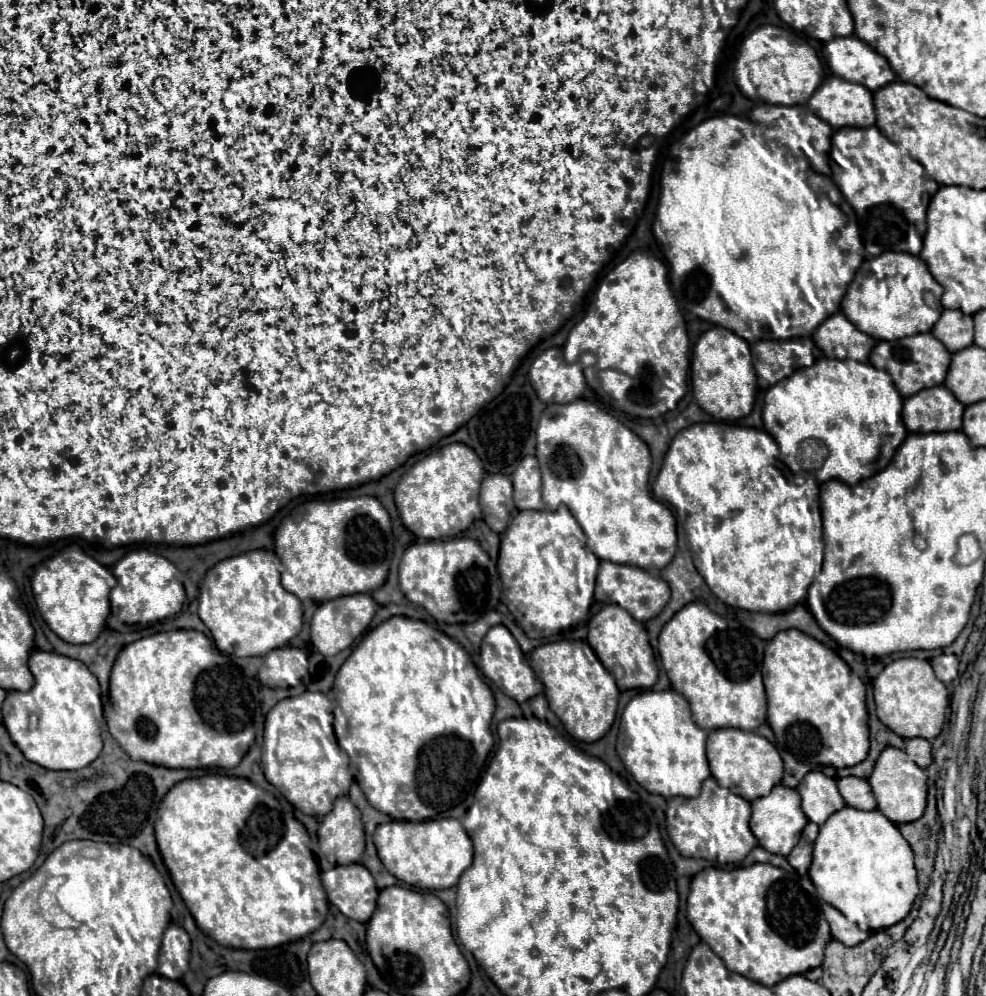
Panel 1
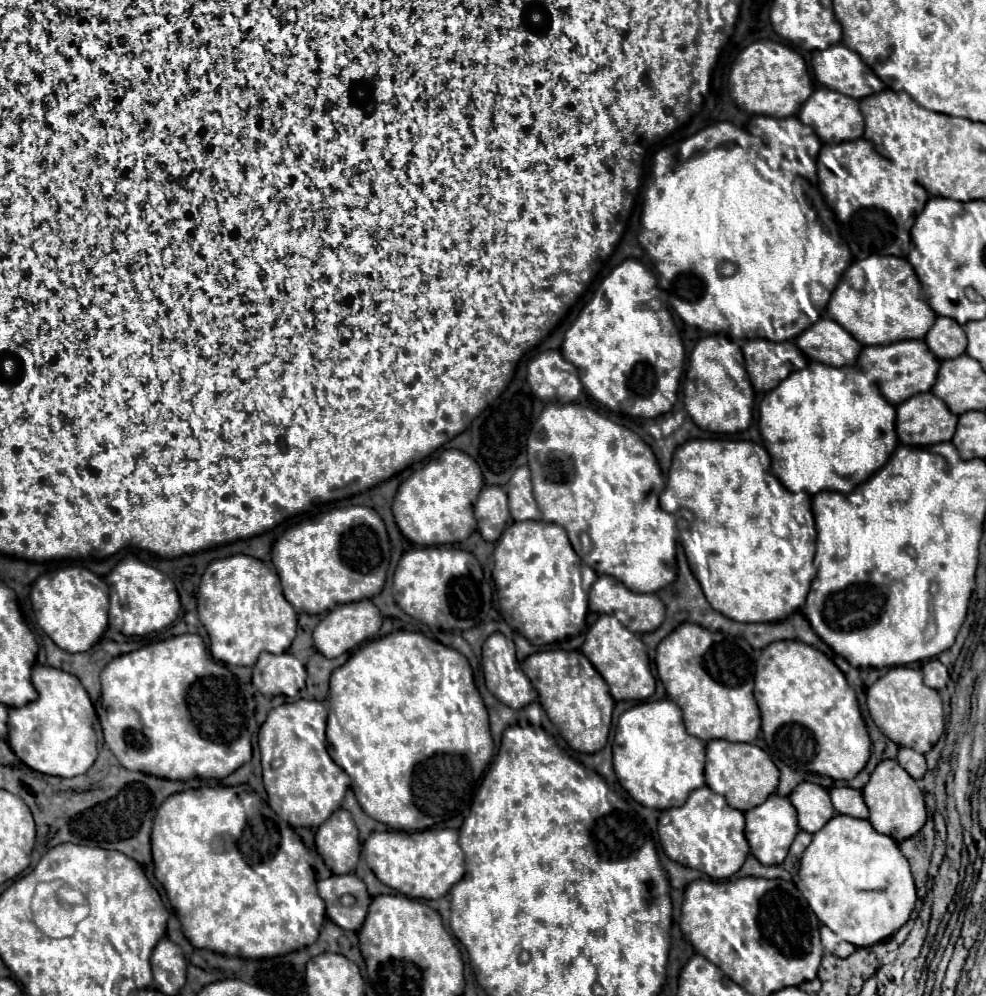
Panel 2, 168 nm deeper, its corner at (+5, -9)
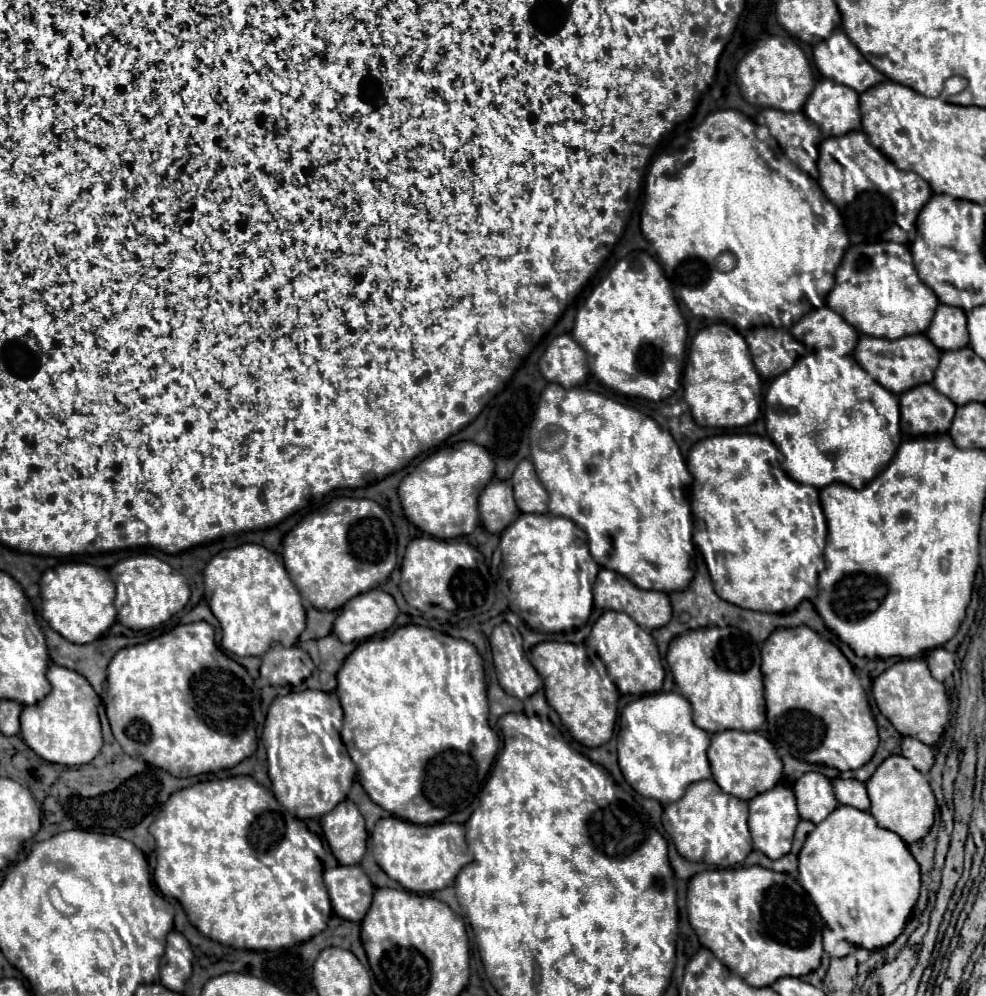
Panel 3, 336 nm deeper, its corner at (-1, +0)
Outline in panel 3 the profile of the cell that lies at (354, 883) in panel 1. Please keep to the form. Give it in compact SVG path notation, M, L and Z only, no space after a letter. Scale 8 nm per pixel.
M338 865L324 873L332 909L342 919L362 921L372 903L374 885L360 865Z

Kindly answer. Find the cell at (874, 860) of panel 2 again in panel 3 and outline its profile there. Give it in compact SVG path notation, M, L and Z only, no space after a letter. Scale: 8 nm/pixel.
M838 805L824 823L816 825L798 855L798 863L798 881L824 919L824 929L830 927L848 943L866 949L884 947L902 933L920 893L920 867L916 859L912 859L908 845L894 831L880 827L868 811L848 805Z

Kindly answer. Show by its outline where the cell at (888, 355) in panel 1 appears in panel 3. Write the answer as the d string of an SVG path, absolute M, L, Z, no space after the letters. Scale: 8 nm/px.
M922 333L906 335L906 337L900 337L894 341L862 335L860 343L856 345L854 357L882 387L888 387L888 391L900 395L916 385L932 383L936 363L940 361L940 349L936 349L934 343L928 337L924 337Z

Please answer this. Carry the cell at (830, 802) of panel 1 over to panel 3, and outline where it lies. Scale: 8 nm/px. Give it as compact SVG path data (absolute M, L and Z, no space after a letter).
M804 773L794 783L794 795L800 817L812 823L824 821L838 807L832 783L822 773Z

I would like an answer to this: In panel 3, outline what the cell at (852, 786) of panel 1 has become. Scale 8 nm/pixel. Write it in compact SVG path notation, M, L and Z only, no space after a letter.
M838 777L838 779L832 781L832 787L834 787L834 795L836 795L838 803L856 807L860 811L870 809L870 799L868 799L868 793L866 793L866 785L862 781Z

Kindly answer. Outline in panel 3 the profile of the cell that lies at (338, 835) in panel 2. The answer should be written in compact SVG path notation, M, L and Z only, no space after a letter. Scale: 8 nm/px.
M352 801L338 803L328 815L322 817L322 831L340 865L358 865L366 851L364 817Z

